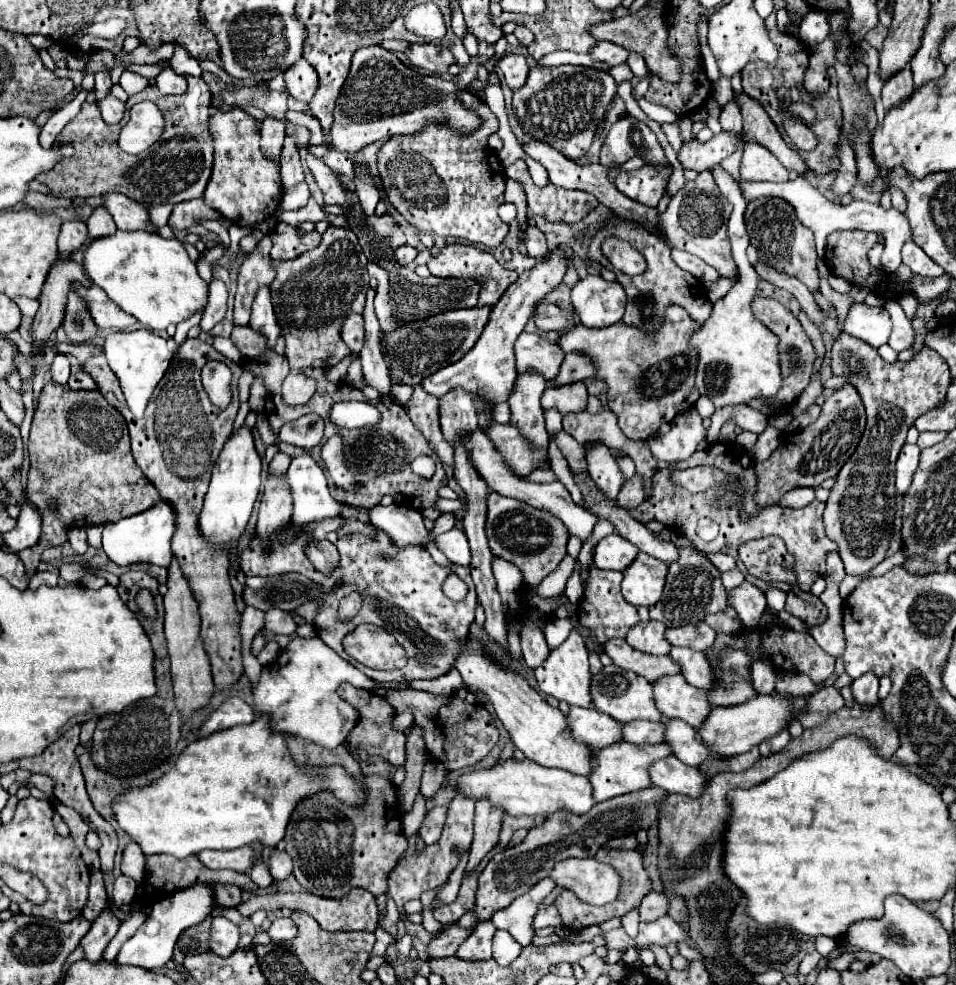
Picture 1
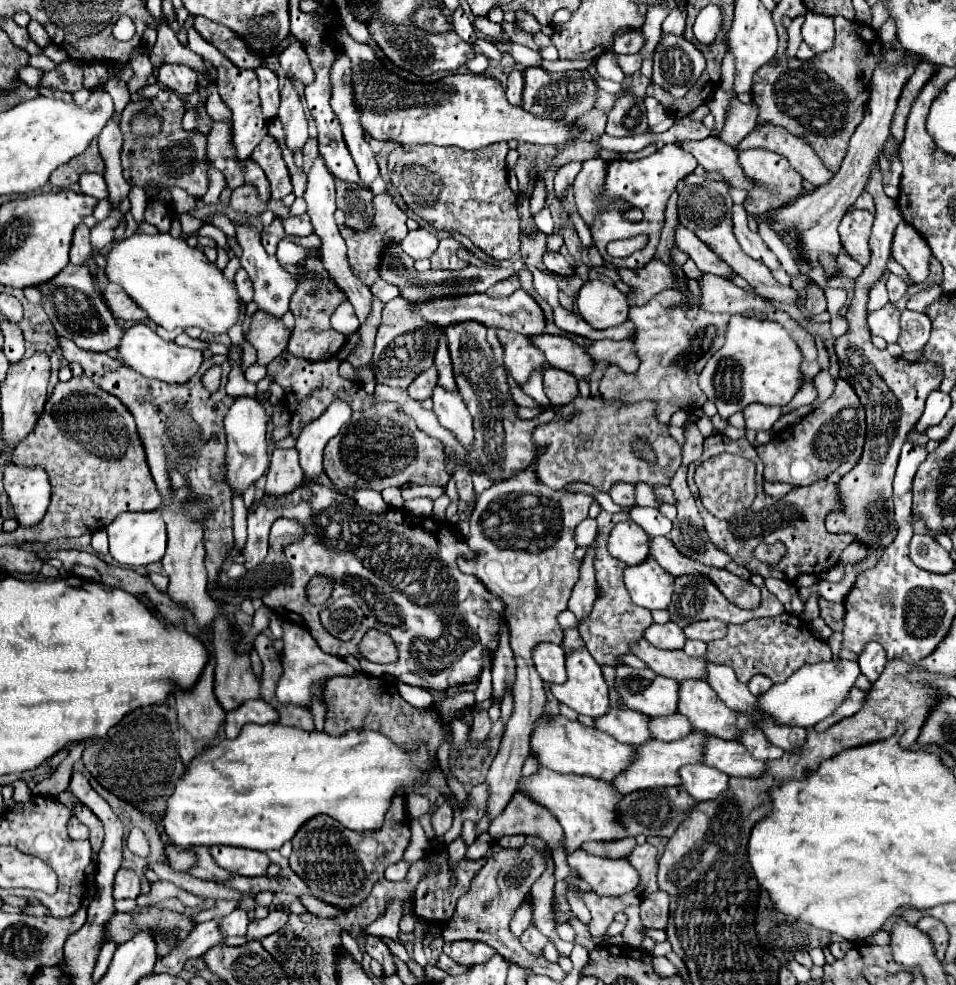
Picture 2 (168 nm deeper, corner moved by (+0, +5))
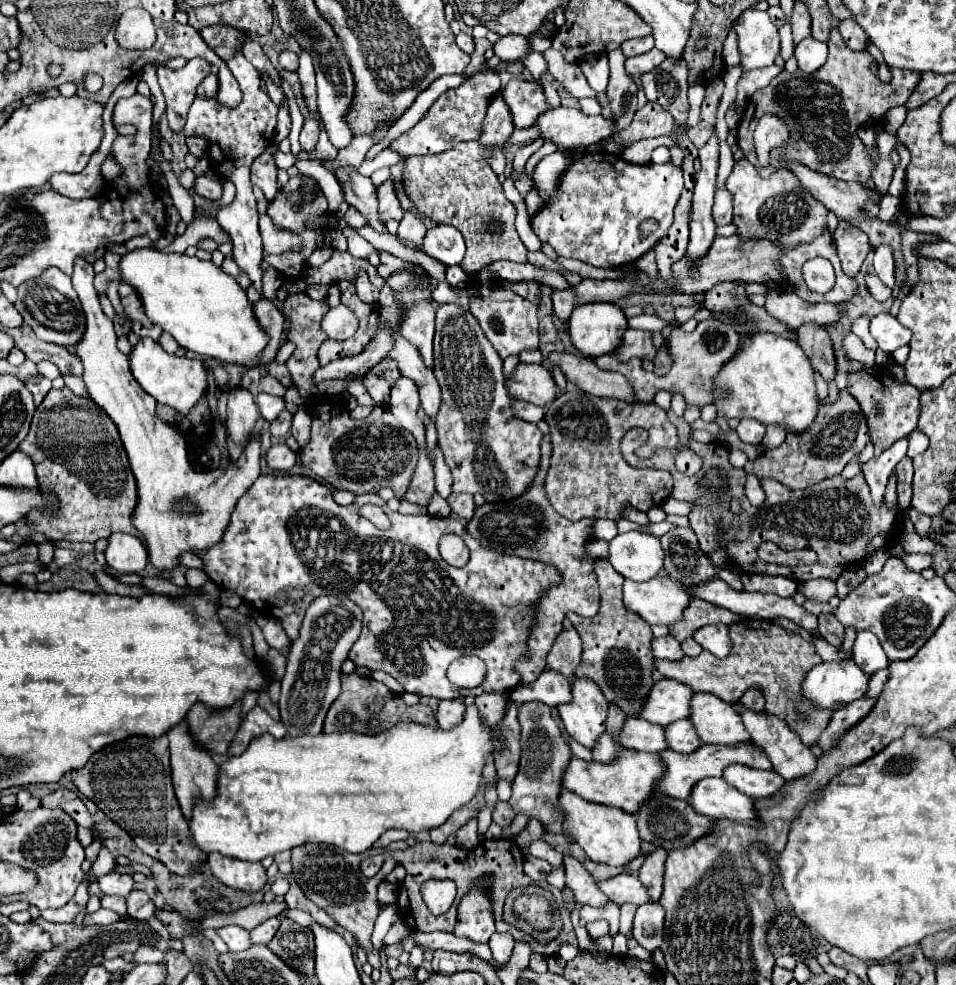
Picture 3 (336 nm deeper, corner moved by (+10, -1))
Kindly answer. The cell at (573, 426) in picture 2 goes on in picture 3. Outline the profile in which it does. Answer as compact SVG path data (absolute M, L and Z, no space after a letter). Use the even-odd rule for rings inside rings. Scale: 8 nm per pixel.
M566 391L554 399L556 409L548 407L546 423L552 433L552 465L548 471L546 493L552 507L570 521L582 517L598 517L618 521L624 507L648 511L664 503L672 493L672 475L660 469L630 467L620 453L620 439L628 429L644 427L650 439L658 439L660 447L676 447L678 433L664 409L654 403L624 405L622 401L584 397L582 391Z

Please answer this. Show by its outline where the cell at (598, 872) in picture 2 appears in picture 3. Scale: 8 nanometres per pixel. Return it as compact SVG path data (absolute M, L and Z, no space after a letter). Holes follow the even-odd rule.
M620 873L612 879L600 881L598 887L608 895L610 901L622 905L622 903L634 903L634 905L644 905L652 903L652 897L648 897L648 889L640 883L638 877Z

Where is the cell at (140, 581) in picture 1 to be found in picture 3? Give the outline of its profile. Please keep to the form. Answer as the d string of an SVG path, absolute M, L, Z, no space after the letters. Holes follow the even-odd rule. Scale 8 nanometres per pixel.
M130 737L116 745L110 745L96 755L90 757L88 765L84 769L78 769L76 773L70 773L76 789L90 801L98 805L98 809L118 823L140 847L146 855L162 861L172 873L176 875L190 875L194 871L200 871L206 863L206 853L198 849L194 839L190 837L190 829L186 819L180 813L180 805L176 801L172 781L170 781L170 755L168 755L168 737L148 739L148 737Z

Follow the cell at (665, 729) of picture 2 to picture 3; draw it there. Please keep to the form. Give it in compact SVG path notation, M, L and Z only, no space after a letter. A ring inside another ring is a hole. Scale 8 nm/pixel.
M680 719L666 727L666 741L670 749L678 753L692 753L702 745L694 725L688 719Z

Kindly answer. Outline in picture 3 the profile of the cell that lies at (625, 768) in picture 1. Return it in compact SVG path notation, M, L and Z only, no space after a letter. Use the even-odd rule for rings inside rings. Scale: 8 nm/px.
M740 743L740 745L700 745L700 749L696 749L696 753L688 753L688 755L682 755L682 753L676 753L672 749L666 749L662 753L662 761L664 761L664 767L666 767L666 775L664 779L660 781L660 791L670 795L670 797L676 797L676 799L688 799L690 793L692 793L692 787L704 779L704 777L722 777L724 769L728 765L746 765L746 767L752 767L752 769L772 769L772 763L770 759L766 757L766 753L756 747L754 743Z

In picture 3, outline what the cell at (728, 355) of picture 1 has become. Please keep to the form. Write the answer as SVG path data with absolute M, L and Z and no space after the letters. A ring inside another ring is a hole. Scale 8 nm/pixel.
M760 333L744 339L740 353L716 379L716 409L728 419L756 419L762 425L784 427L786 433L804 433L818 415L814 369L796 341Z

